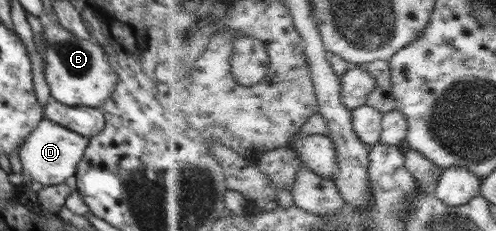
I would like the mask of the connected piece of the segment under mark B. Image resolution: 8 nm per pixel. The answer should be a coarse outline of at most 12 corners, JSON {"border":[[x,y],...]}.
{"border":[[42,17],[52,99],[100,108],[117,72],[94,39]]}

